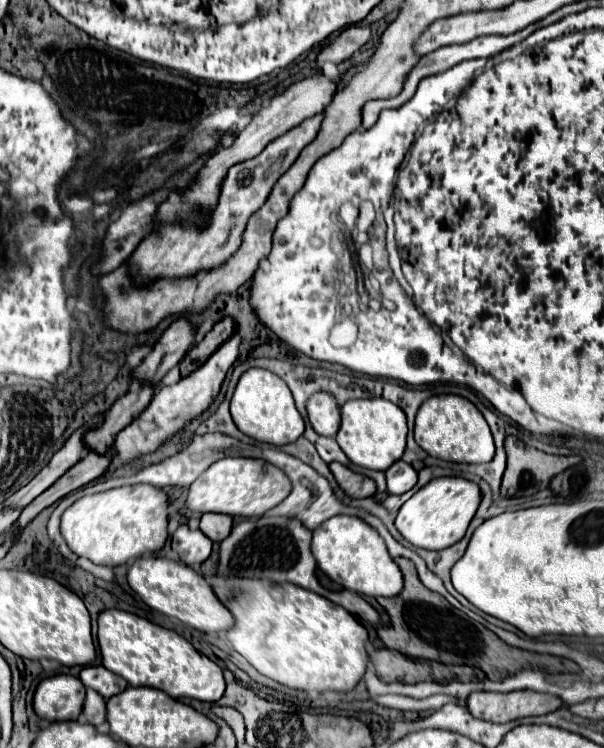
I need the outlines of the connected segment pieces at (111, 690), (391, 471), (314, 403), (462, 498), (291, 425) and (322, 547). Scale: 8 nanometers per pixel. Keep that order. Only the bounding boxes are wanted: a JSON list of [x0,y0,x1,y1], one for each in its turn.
[[79,666,127,700],[385,460,417,494],[307,392,341,436],[395,478,481,550],[231,368,303,446],[313,516,403,598]]

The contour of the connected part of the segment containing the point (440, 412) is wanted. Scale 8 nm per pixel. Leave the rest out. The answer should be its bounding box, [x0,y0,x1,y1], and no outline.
[415,394,495,464]

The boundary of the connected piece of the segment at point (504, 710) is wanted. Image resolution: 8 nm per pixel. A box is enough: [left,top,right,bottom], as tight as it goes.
[467,690,563,722]

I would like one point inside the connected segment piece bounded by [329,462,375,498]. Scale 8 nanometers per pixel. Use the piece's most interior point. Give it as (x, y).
(355, 485)

